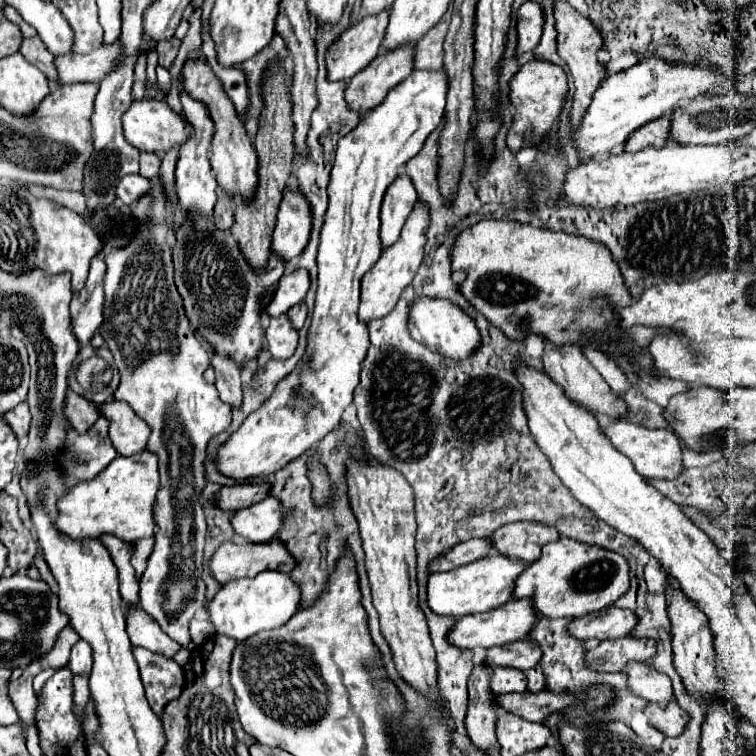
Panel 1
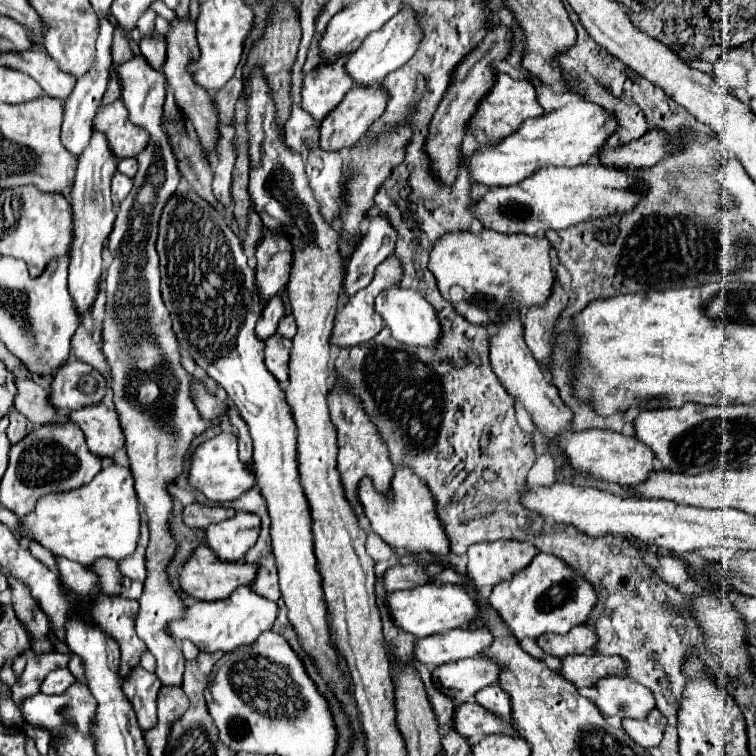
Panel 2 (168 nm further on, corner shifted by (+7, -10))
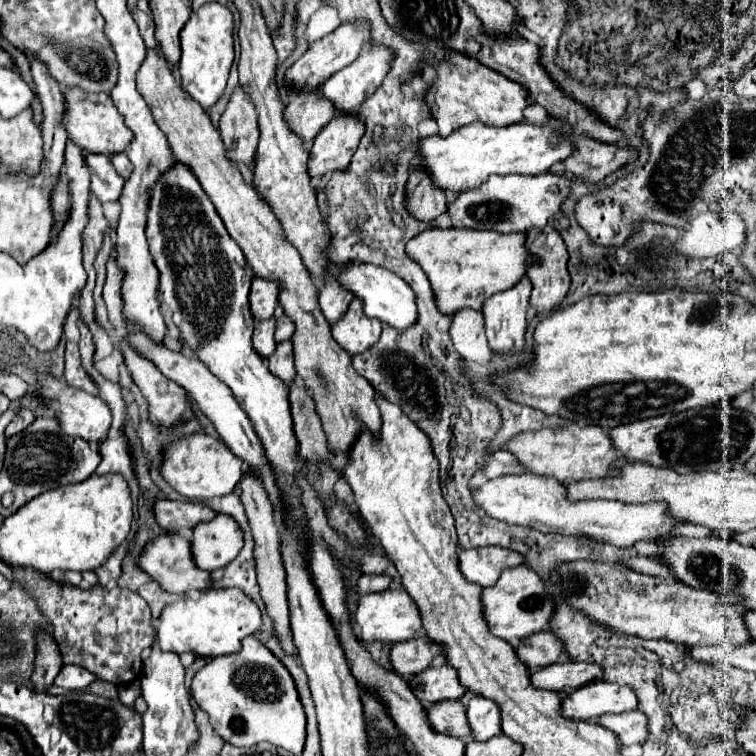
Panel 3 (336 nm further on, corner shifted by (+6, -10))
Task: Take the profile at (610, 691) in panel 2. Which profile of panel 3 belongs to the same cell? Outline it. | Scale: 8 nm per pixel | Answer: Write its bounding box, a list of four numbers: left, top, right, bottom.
[562,680,638,720]

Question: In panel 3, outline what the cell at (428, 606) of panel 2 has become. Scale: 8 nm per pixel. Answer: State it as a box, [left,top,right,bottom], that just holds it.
[356,588,422,642]

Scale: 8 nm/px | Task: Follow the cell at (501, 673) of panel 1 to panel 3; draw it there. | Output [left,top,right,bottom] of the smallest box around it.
[466,694,502,742]

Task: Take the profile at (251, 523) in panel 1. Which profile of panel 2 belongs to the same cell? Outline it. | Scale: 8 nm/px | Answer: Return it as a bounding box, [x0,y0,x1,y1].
[205,512,259,562]

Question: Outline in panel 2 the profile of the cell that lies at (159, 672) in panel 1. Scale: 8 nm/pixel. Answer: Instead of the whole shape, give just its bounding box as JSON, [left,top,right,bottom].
[123,666,161,730]

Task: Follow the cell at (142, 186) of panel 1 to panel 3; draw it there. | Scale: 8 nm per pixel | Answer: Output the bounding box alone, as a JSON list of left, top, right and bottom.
[86,154,124,202]

